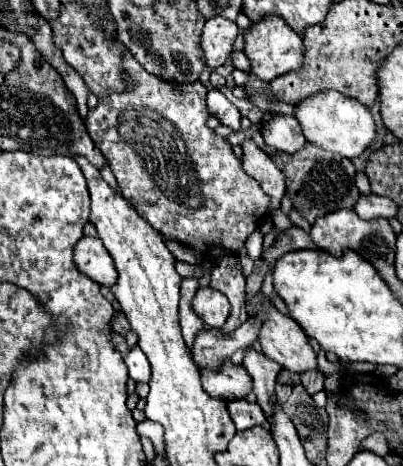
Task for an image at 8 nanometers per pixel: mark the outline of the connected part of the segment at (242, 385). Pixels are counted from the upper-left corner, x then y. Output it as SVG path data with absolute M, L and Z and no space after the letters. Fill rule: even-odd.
M226 358L218 368L200 368L204 390L224 402L246 398L252 392L252 378L242 364Z

